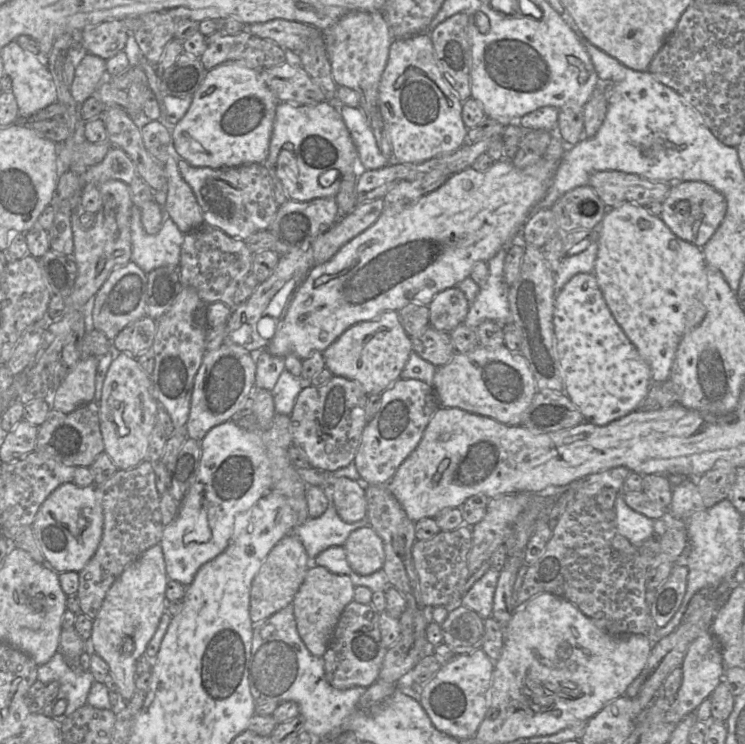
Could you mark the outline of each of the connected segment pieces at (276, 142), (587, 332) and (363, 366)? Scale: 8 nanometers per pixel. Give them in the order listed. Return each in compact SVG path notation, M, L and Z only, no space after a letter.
M327 101L316 105L294 105L288 102L279 102L276 107L273 130L269 144L269 154L265 161L265 166L269 172L275 175L282 183L288 199L294 201L311 201L316 198L336 197L342 178L336 179L330 186L323 187L319 183L322 173L336 169L345 174L358 174L359 156L356 146L351 138L339 110L340 104Z
M594 272L574 275L557 293L553 324L565 393L579 408L584 422L605 426L638 410L652 385L651 369L613 317Z
M386 311L377 318L348 328L322 354L325 367L333 375L356 381L367 395L382 394L396 380L413 351L412 340L400 323L397 311Z

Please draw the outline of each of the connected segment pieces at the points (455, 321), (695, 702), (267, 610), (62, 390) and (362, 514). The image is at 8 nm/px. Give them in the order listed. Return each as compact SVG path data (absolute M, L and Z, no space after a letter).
M458 286L438 293L428 305L430 326L437 331L451 332L464 322L470 302Z
M710 632L698 636L689 646L681 665L682 683L675 700L670 704L665 719L673 725L678 724L687 714L695 712L703 700L710 697L722 681L724 674L723 659L718 642Z
M294 533L283 537L269 552L253 578L250 589L249 616L253 624L262 622L284 607L292 604L311 565L306 550Z
M99 357L80 358L68 373L61 385L50 397L52 409L70 413L78 407L94 401L95 376Z
M338 477L333 484L333 501L338 516L346 523L354 523L366 517L365 487L358 480Z

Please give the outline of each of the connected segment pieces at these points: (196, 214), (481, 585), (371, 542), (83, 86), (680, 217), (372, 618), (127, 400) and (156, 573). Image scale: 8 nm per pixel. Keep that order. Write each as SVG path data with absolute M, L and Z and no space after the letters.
M170 154L164 163L166 172L166 203L164 212L186 234L204 223L202 210L191 187L182 178L178 168L178 157Z
M492 567L488 569L463 595L460 605L474 610L483 620L491 617L499 572Z
M370 527L352 531L343 545L351 569L359 575L370 575L383 568L383 541Z
M86 54L76 67L70 92L77 107L93 96L100 83L107 78L106 60L93 54Z
M684 181L672 184L663 201L660 216L670 230L679 238L703 248L722 223L726 211L725 197L711 185L702 181Z
M352 600L342 611L328 647L322 656L325 678L336 689L369 687L376 682L387 648L382 644L379 613L372 604Z
M125 352L115 354L106 373L98 405L104 452L118 470L134 468L146 460L160 405L154 397L151 376L140 367L137 357Z
M156 544L142 553L115 580L93 620L90 649L109 665L124 702L130 701L136 690L136 661L145 653L166 611L167 582L162 547Z

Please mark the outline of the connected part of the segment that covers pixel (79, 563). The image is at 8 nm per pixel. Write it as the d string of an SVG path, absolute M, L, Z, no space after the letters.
M74 482L57 487L42 503L32 524L46 562L57 573L79 573L97 551L103 527L104 513L96 487L79 487Z

